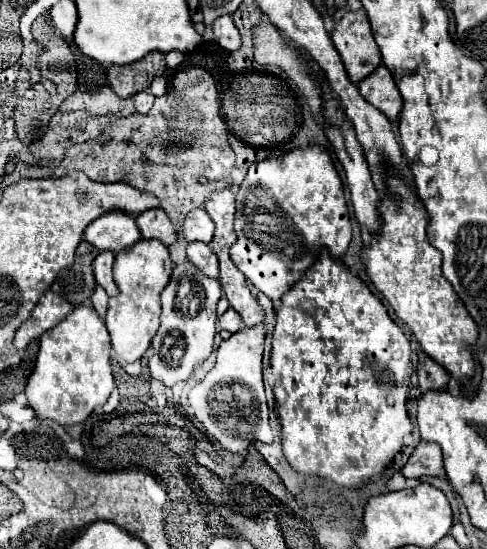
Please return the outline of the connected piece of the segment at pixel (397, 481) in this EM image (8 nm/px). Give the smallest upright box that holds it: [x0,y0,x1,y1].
[389,472,421,490]

